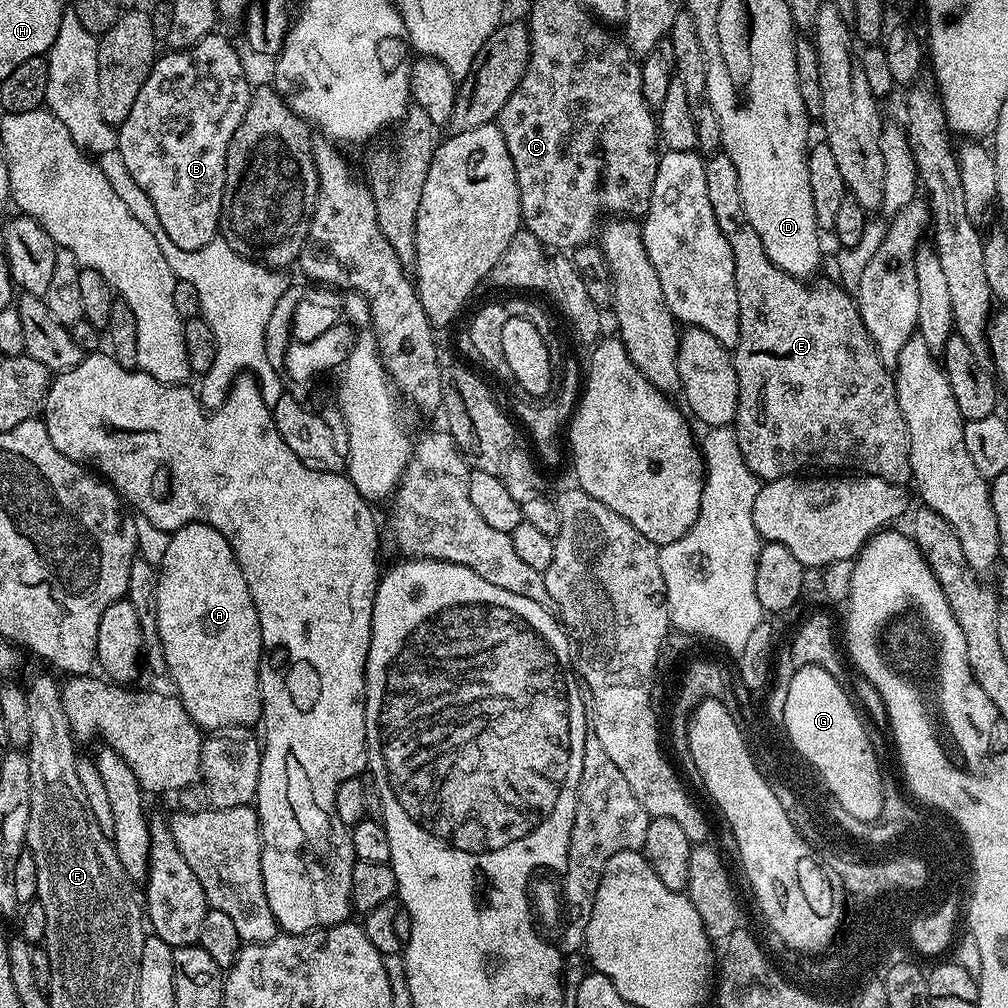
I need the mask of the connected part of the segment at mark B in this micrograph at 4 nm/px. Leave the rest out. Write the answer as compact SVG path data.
M213 34L202 38L192 48L181 48L179 50L168 50L157 59L156 65L150 70L142 90L138 90L138 99L135 100L130 114L126 114L126 122L118 125L119 147L122 158L126 161L126 167L130 169L130 174L138 186L154 202L154 210L158 214L158 222L162 222L162 230L166 230L166 238L174 242L182 250L198 250L206 246L210 241L217 239L220 230L220 211L224 205L224 175L226 174L226 150L230 146L230 138L234 138L234 130L242 122L242 114L246 114L246 106L250 102L254 88L248 85L248 76L244 73L244 64L240 61L240 56L236 53L236 48L224 36Z

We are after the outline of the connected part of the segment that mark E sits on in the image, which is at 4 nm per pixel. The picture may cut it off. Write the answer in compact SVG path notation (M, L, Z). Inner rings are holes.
M719 151L707 157L704 165L706 170L706 194L710 194L710 206L714 209L714 222L718 222L718 230L722 230L722 234L726 238L726 242L730 242L730 254L734 254L734 282L738 286L738 314L740 315L740 329L738 330L738 342L734 349L734 359L736 361L736 377L738 378L738 410L736 411L736 418L734 427L736 430L736 437L738 438L738 450L742 450L742 458L746 458L746 466L750 466L753 474L759 478L761 482L770 480L777 480L783 476L795 476L797 474L807 473L807 468L844 468L840 470L847 470L852 474L863 474L866 476L877 476L891 484L907 485L912 479L912 467L910 466L910 434L906 430L906 422L902 418L902 410L898 406L898 394L896 393L896 382L893 373L890 371L889 365L882 362L882 358L878 358L878 350L874 346L874 342L870 338L870 334L866 330L866 326L860 317L860 311L856 305L853 293L847 292L846 289L840 287L839 283L828 280L817 279L815 282L805 282L801 277L791 276L786 274L786 270L782 270L778 266L774 266L774 262L770 262L770 258L766 254L766 250L762 246L762 238L758 238L756 231L749 226L748 219L744 217L744 207L742 206L742 194L738 186L738 170L734 170L734 162L730 162L730 158L724 151Z

